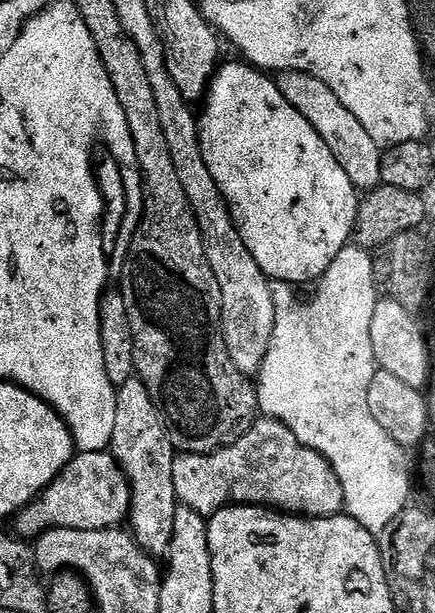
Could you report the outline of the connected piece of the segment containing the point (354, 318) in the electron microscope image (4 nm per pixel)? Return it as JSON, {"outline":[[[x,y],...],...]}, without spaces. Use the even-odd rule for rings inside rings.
{"outline":[[[347,246],[343,250],[339,250],[339,254],[335,254],[335,262],[331,262],[331,266],[327,266],[327,270],[322,274],[320,280],[316,281],[315,288],[317,288],[317,293],[314,294],[310,304],[297,304],[294,308],[282,307],[275,314],[275,330],[271,334],[271,346],[267,346],[267,358],[255,377],[257,407],[266,417],[278,420],[289,427],[303,446],[317,451],[326,459],[326,462],[333,465],[334,472],[338,475],[339,482],[342,483],[343,498],[345,499],[344,511],[352,520],[358,520],[367,531],[380,534],[387,526],[391,526],[391,522],[395,522],[395,518],[399,518],[399,514],[405,511],[410,500],[409,468],[405,465],[406,449],[399,447],[387,434],[387,430],[383,430],[383,426],[379,426],[379,422],[375,422],[375,418],[371,418],[371,406],[367,406],[367,390],[371,390],[371,378],[375,378],[375,374],[379,371],[375,350],[371,346],[371,318],[375,318],[375,306],[379,299],[379,289],[375,282],[375,270],[373,269],[373,256],[366,249],[356,246]]]}

